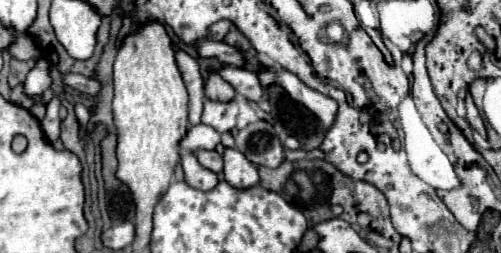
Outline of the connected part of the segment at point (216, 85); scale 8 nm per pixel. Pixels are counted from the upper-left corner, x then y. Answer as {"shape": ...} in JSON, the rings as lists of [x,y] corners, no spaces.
{"shape":[[[212,73],[208,77],[204,89],[206,89],[206,97],[212,99],[212,101],[228,103],[228,101],[234,101],[234,97],[236,97],[236,91],[218,73]]]}

